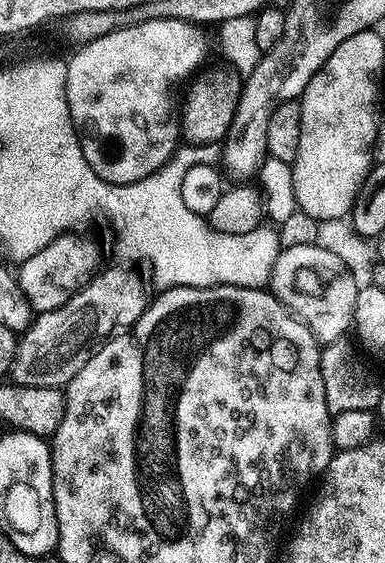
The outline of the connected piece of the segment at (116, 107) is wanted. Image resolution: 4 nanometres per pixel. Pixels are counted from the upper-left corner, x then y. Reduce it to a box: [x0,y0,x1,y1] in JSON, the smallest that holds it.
[66,18,207,186]

